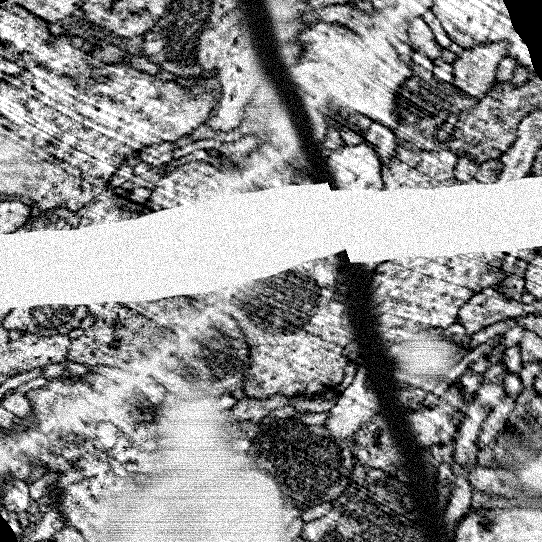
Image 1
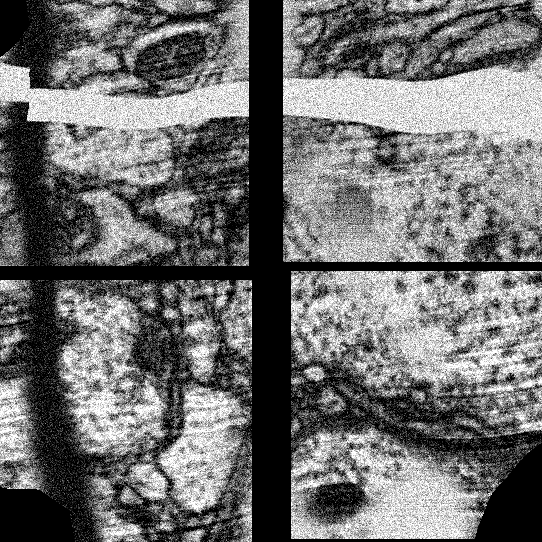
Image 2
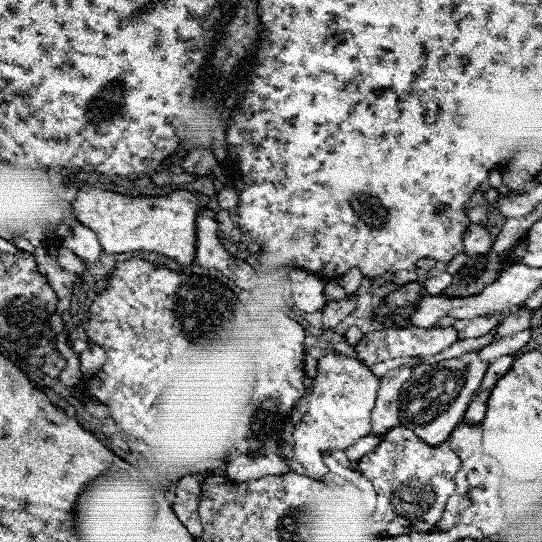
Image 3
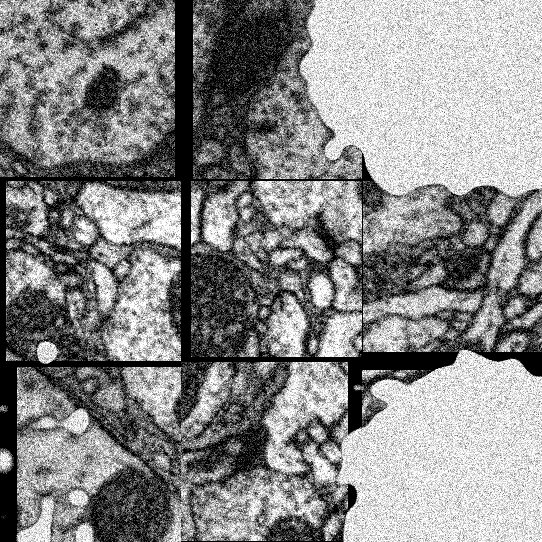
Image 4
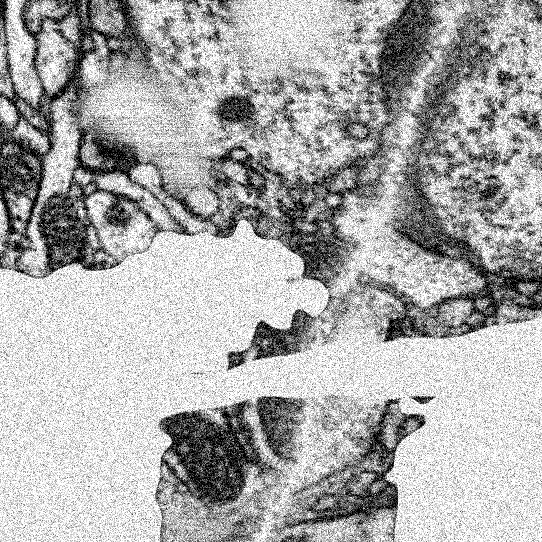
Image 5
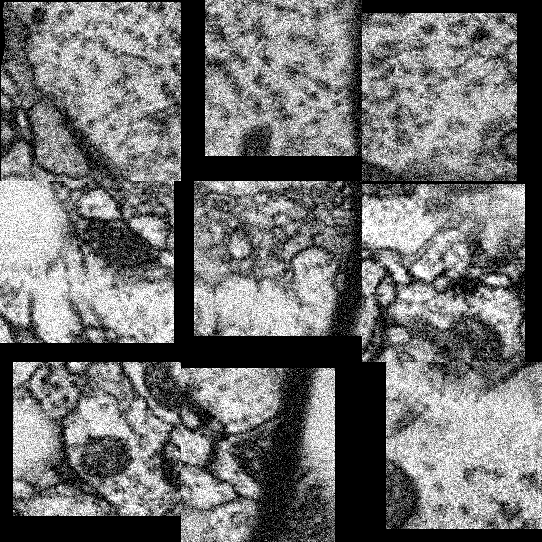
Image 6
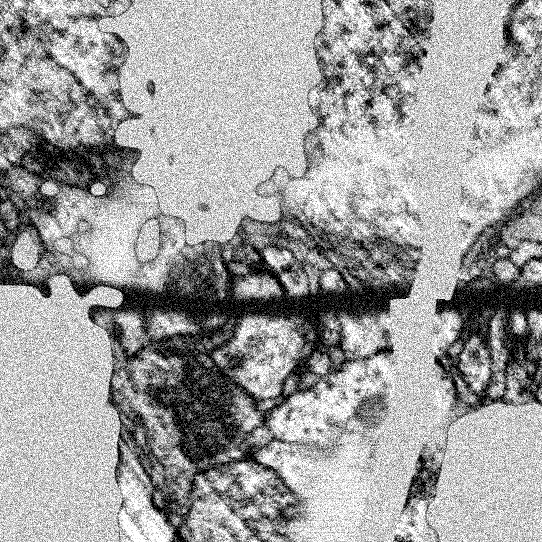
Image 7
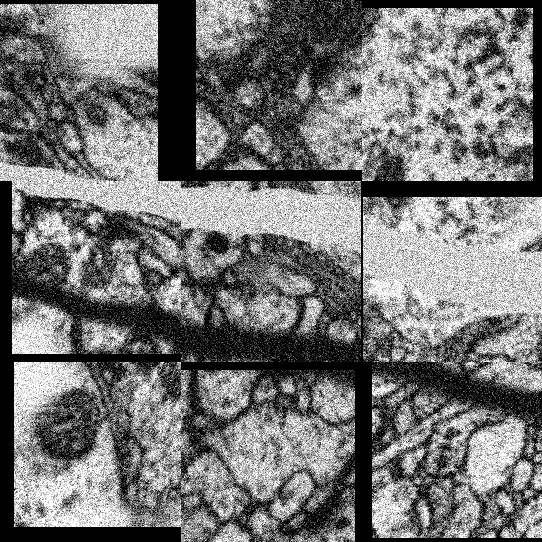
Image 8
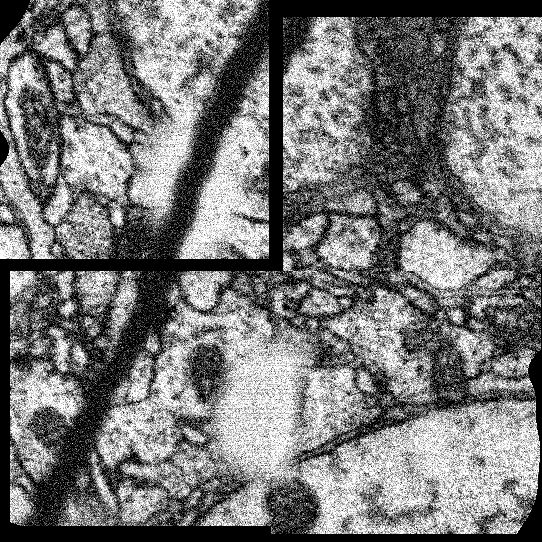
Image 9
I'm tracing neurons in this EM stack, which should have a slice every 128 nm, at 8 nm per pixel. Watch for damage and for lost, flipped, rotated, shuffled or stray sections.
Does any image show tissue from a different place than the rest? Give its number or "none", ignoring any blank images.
1

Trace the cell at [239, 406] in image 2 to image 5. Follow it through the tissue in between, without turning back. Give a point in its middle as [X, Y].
[384, 254]

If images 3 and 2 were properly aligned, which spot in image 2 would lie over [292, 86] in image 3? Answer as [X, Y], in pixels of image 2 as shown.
[447, 371]

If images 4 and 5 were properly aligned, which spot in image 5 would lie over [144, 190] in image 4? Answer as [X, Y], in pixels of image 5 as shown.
[416, 251]

